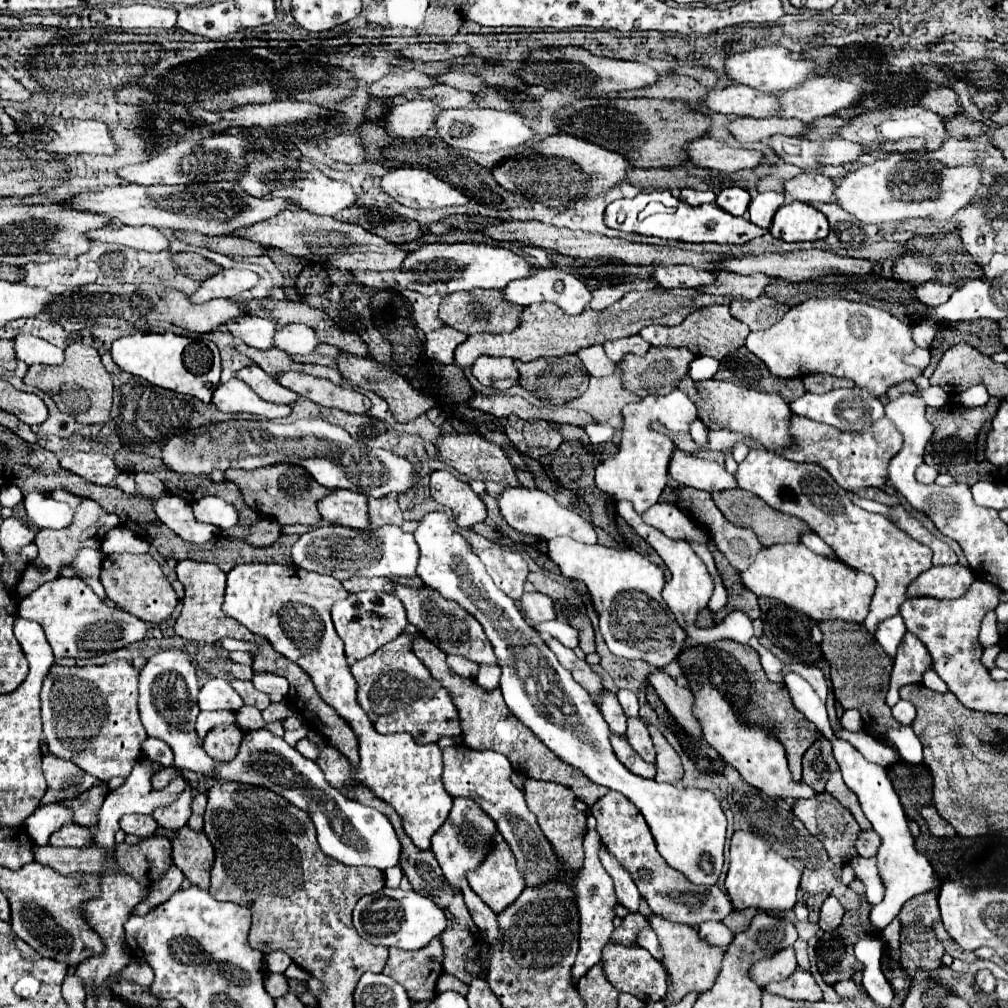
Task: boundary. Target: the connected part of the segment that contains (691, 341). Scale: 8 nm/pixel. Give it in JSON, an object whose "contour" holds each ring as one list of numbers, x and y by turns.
{"contour":[[726,304,722,306,706,306,696,312,692,312,682,324,678,326,648,326,640,330,640,336,650,342,652,346,684,346,694,356,712,356,716,360,722,360,732,350,738,350,744,346,746,336,750,334,750,328,744,326,740,320,732,318,730,308]]}

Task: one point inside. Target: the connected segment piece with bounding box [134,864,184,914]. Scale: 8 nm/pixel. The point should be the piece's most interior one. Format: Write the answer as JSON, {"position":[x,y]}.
{"position":[165,886]}

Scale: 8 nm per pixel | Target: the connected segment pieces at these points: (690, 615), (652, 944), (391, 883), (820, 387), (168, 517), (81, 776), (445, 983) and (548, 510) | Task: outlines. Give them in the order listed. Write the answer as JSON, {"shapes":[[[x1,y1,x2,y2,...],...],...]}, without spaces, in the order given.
{"shapes":[[[618,502,618,514,660,554,660,558,664,560,664,564,670,568,672,580,664,586,662,598,664,598,664,602,668,604,668,608,674,612,678,624,680,624,684,630,688,630,688,634,692,634,690,630,696,628,696,626,694,626,694,620,696,620,698,612,708,606,708,600,710,600,712,590,714,590,714,584,712,584,710,574,708,574,708,570,706,570,706,564,696,556,696,552,692,550,692,546,690,546,688,542,674,542,674,540,666,538,660,530,648,526,648,524,642,520,642,516,632,510,632,504,630,504,630,502]],[[642,930,642,932,638,932,638,946,642,946,642,948,646,948,650,954,654,954,654,956,658,956,660,954,660,950,658,950,658,940,656,940,656,934,652,932,652,930]],[[392,866,384,872,384,876,386,876,386,886,388,888,398,888,400,880,402,880,402,870,400,870,400,866]],[[810,374,810,376,804,378,804,386,806,386,808,392,824,394,824,392,834,390,834,388,852,388,854,382,844,380,844,378,836,378,836,376,830,376,830,374]],[[162,496,156,500,156,516,172,528,176,534,180,534,188,542,204,544,210,538,220,532,212,524,198,524,192,514,192,506,186,506,186,500,178,500,178,496]],[[46,746,42,752,44,752,42,768,48,782,48,792,40,800,42,802,40,806,46,806,58,800,72,800,98,782,96,776,80,770,74,762,56,758,50,750,46,750]],[[444,972,444,974,440,976,440,980,438,980,438,992,442,992,442,990,456,990,456,992,460,992,462,996,468,994,468,986,466,986,464,982,456,980,456,976,446,974,446,972]],[[506,488,500,494,498,500,500,512,506,518,506,522,516,528,518,532,524,534,534,534,534,536,542,536,546,540,554,538,554,536,570,536,578,542,586,542,586,544,596,544,596,532,592,528,592,524,588,520,584,520,578,512,574,512,572,508,562,508,550,494,542,492,542,490,528,490,528,488]]]}

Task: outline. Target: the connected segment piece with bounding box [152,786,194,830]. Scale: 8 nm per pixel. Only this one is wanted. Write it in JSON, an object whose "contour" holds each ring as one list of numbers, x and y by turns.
{"contour":[[186,786,186,790,182,790,180,796,176,798,176,802,162,806,158,812,152,812,154,820,166,830,180,830,190,818,192,798,194,798,194,788]]}

